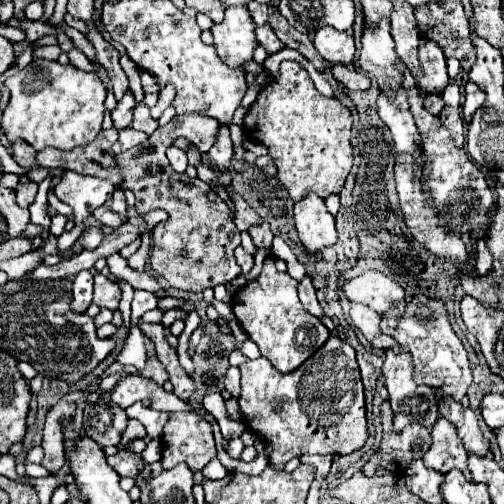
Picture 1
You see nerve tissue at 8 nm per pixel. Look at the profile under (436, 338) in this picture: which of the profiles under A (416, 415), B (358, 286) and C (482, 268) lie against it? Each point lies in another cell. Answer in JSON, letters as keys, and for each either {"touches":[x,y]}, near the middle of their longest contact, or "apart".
{"A":{"touches":[413,371]},"B":{"touches":[397,309]},"C":"apart"}

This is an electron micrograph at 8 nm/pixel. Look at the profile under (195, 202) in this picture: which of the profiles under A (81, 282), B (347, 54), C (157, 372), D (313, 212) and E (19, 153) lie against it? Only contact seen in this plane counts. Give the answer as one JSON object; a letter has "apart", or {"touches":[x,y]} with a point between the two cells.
{"A":"apart","B":"apart","C":"apart","D":"apart","E":{"touches":[35,158]}}

